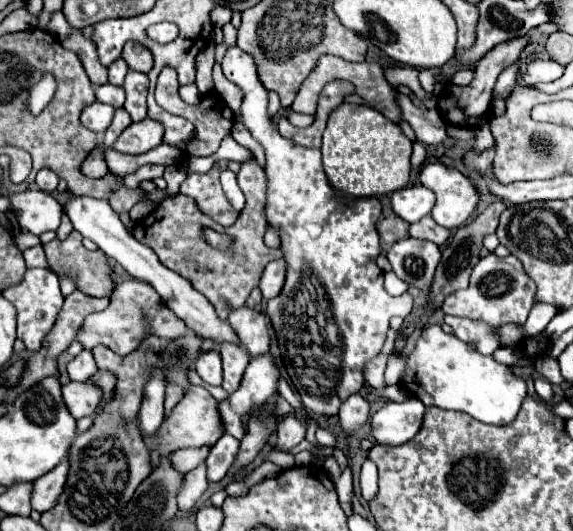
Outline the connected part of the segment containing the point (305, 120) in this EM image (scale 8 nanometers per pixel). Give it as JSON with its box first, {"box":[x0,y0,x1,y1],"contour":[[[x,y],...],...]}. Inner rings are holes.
{"box":[285,109,315,127],"contour":[[[291,109],[285,111],[285,117],[287,117],[295,127],[307,127],[307,125],[311,125],[311,123],[315,121],[315,115],[299,115],[299,113],[291,111]]]}

